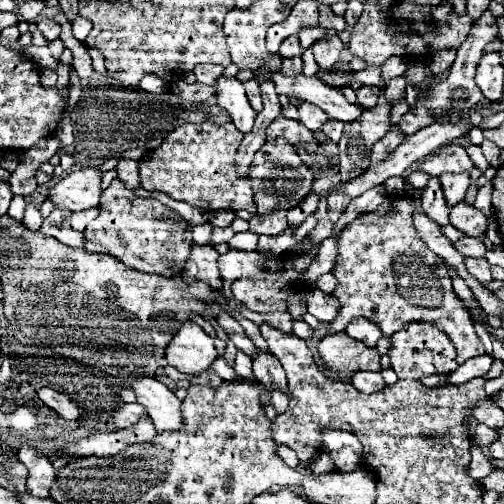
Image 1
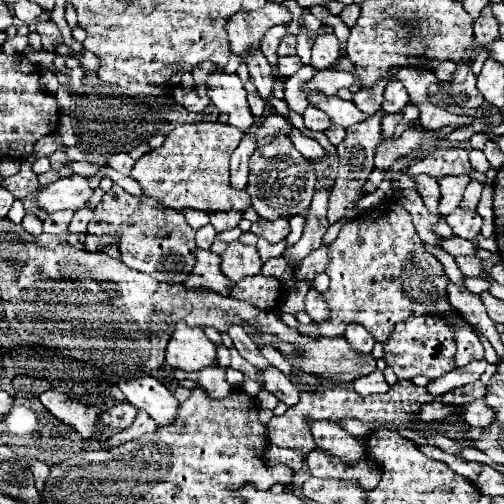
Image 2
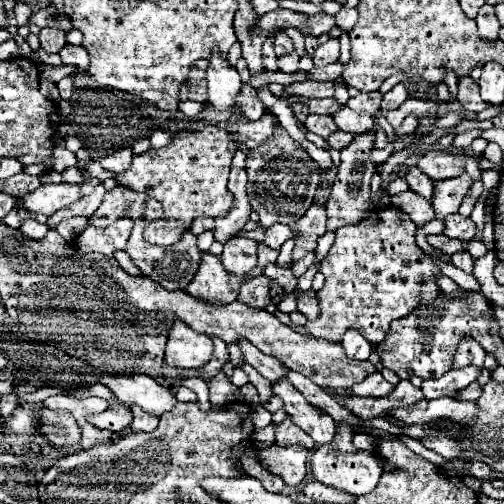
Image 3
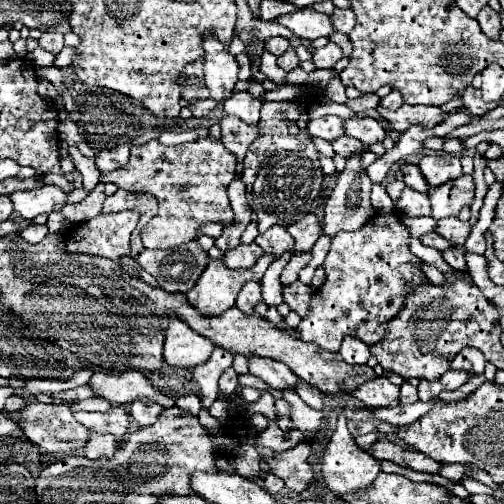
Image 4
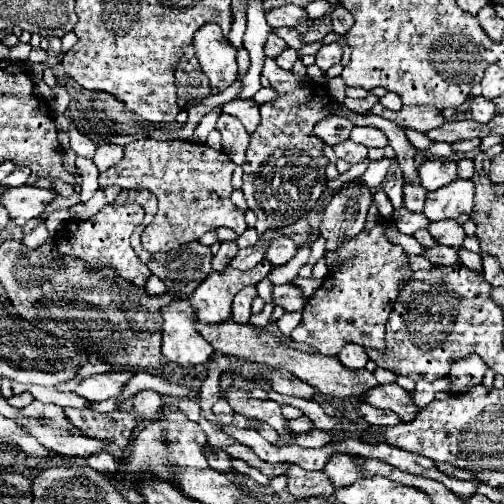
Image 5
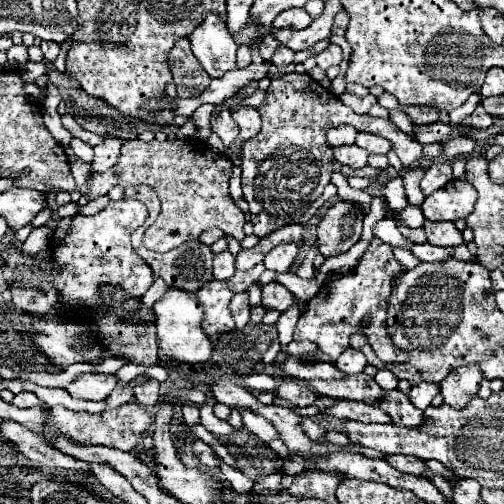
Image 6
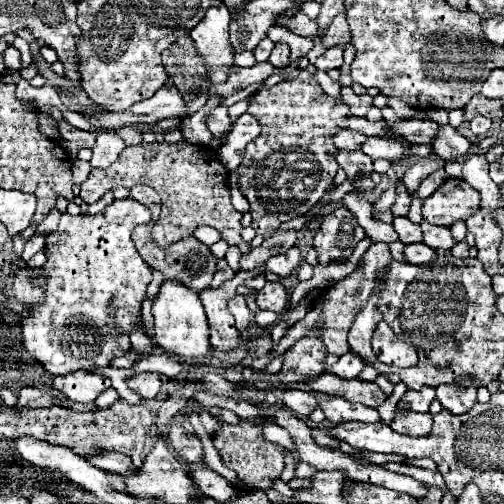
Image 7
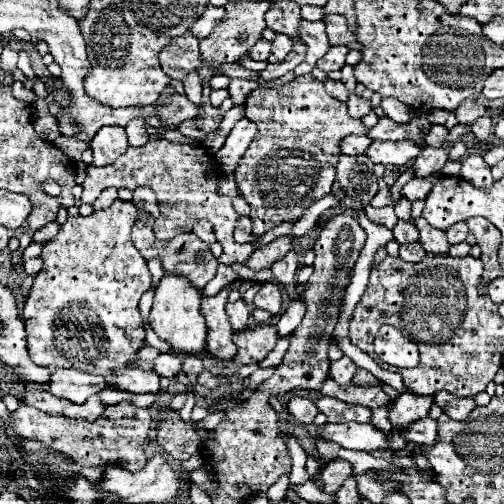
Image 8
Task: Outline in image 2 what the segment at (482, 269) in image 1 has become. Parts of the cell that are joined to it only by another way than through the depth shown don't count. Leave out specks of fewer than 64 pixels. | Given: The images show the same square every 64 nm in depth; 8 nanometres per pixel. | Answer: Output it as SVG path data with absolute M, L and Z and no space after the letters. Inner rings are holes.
M458 256L456 264L464 276L482 276L480 258L476 258L476 256Z

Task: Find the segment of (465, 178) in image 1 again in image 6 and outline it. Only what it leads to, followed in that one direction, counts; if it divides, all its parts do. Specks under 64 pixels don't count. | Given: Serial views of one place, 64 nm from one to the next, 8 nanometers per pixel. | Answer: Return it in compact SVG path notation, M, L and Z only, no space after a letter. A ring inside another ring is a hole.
M452 180L428 196L422 204L422 212L426 220L432 222L456 222L458 218L466 218L472 214L476 204L476 188L466 180Z

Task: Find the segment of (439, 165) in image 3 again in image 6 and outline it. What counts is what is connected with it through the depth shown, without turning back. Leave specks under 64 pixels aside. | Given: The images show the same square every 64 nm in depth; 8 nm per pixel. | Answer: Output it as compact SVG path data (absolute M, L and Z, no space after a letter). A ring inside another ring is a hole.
M436 162L436 164L432 164L432 166L426 170L426 174L424 174L422 182L420 182L420 188L422 188L424 196L430 196L434 190L442 188L442 186L444 186L446 182L450 182L450 180L452 180L450 164L446 164L446 162Z

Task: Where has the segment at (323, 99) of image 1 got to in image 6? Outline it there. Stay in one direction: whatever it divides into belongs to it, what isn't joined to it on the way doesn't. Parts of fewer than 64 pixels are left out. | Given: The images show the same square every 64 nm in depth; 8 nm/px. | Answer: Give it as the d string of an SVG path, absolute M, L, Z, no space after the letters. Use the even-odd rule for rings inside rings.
M358 132L356 144L360 148L364 148L370 154L388 154L392 150L392 144L382 138L382 136L374 136L374 134L366 134L366 132Z

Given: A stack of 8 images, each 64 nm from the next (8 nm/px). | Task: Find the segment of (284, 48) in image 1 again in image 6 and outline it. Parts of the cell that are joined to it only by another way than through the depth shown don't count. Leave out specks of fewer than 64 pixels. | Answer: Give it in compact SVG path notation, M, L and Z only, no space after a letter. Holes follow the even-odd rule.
M268 34L268 36L264 36L262 38L262 42L260 42L260 58L264 58L266 62L272 58L272 54L276 52L276 48L280 46L280 42L272 36L272 34Z

